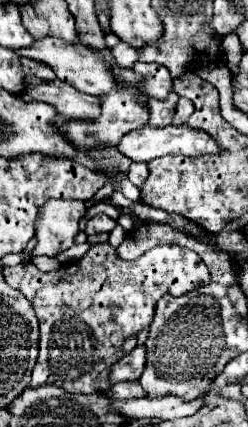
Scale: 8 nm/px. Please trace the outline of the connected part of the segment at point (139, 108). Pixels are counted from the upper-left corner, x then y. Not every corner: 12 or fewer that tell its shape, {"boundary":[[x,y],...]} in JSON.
{"boundary":[[133,89],[101,97],[95,121],[59,115],[65,135],[89,149],[117,145],[143,127],[149,113]]}

